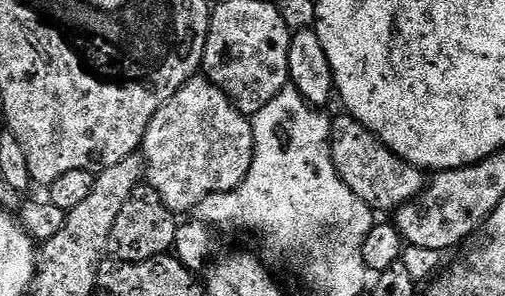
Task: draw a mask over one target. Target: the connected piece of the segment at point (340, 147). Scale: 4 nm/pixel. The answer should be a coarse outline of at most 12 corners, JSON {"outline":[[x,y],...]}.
{"outline":[[344,112],[332,159],[346,188],[376,212],[423,195],[412,166]]}

